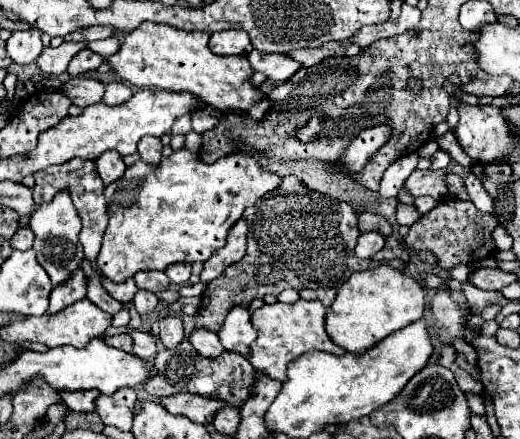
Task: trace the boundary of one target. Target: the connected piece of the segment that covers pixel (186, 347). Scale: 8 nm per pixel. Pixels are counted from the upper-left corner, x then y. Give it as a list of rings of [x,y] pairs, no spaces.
[[[183,340],[175,350],[159,350],[153,360],[153,368],[157,372],[151,372],[143,388],[155,398],[191,392],[203,398],[217,398],[221,402],[227,402],[229,406],[241,408],[251,396],[251,388],[255,386],[255,368],[245,356],[237,352],[225,352],[225,356],[219,358],[205,358],[199,356],[189,340]]]

